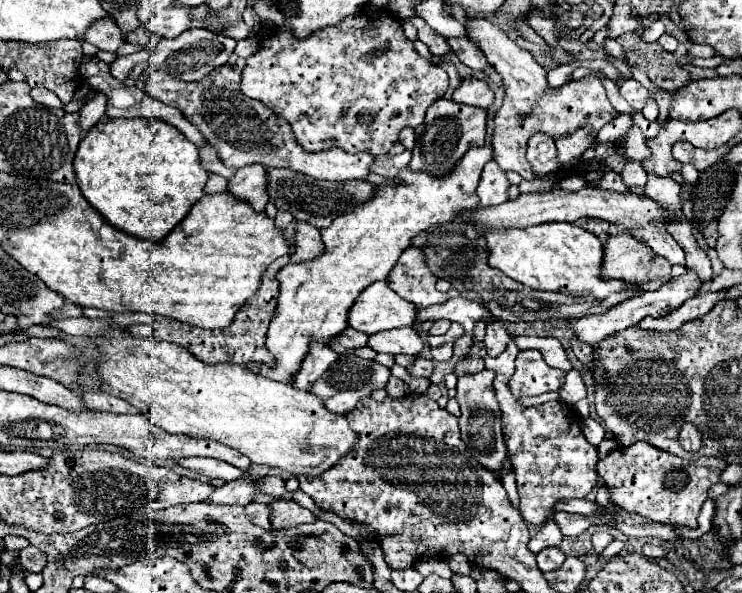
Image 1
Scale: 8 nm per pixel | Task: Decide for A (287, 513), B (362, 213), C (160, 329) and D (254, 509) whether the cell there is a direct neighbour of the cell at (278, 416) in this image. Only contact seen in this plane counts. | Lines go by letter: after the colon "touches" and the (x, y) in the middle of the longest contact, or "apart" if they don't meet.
A: apart
B: touches (266, 376)
C: touches (193, 354)
D: apart

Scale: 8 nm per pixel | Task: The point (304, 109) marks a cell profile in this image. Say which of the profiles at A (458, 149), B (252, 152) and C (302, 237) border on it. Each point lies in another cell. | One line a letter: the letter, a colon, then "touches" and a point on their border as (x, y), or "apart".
A: touches (426, 110)
B: touches (291, 129)
C: apart

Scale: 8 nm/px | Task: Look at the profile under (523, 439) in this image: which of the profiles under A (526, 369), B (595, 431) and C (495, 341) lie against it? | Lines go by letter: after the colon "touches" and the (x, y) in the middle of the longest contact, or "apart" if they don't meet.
A: touches (510, 376)
B: touches (585, 435)
C: touches (498, 354)

